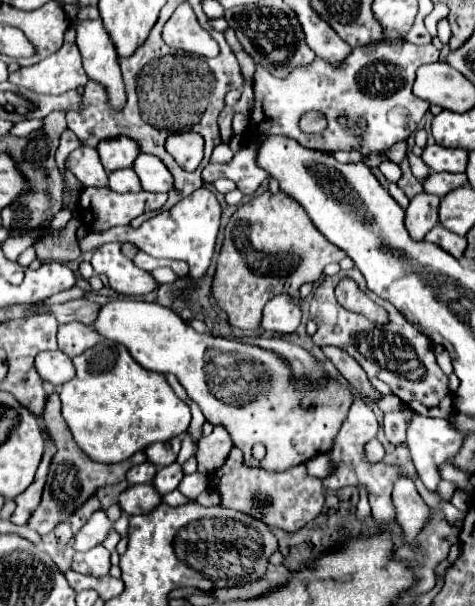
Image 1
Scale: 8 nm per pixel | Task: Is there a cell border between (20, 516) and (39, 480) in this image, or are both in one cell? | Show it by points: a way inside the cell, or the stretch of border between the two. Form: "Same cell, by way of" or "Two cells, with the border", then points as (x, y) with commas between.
Same cell, by way of (28, 498)

